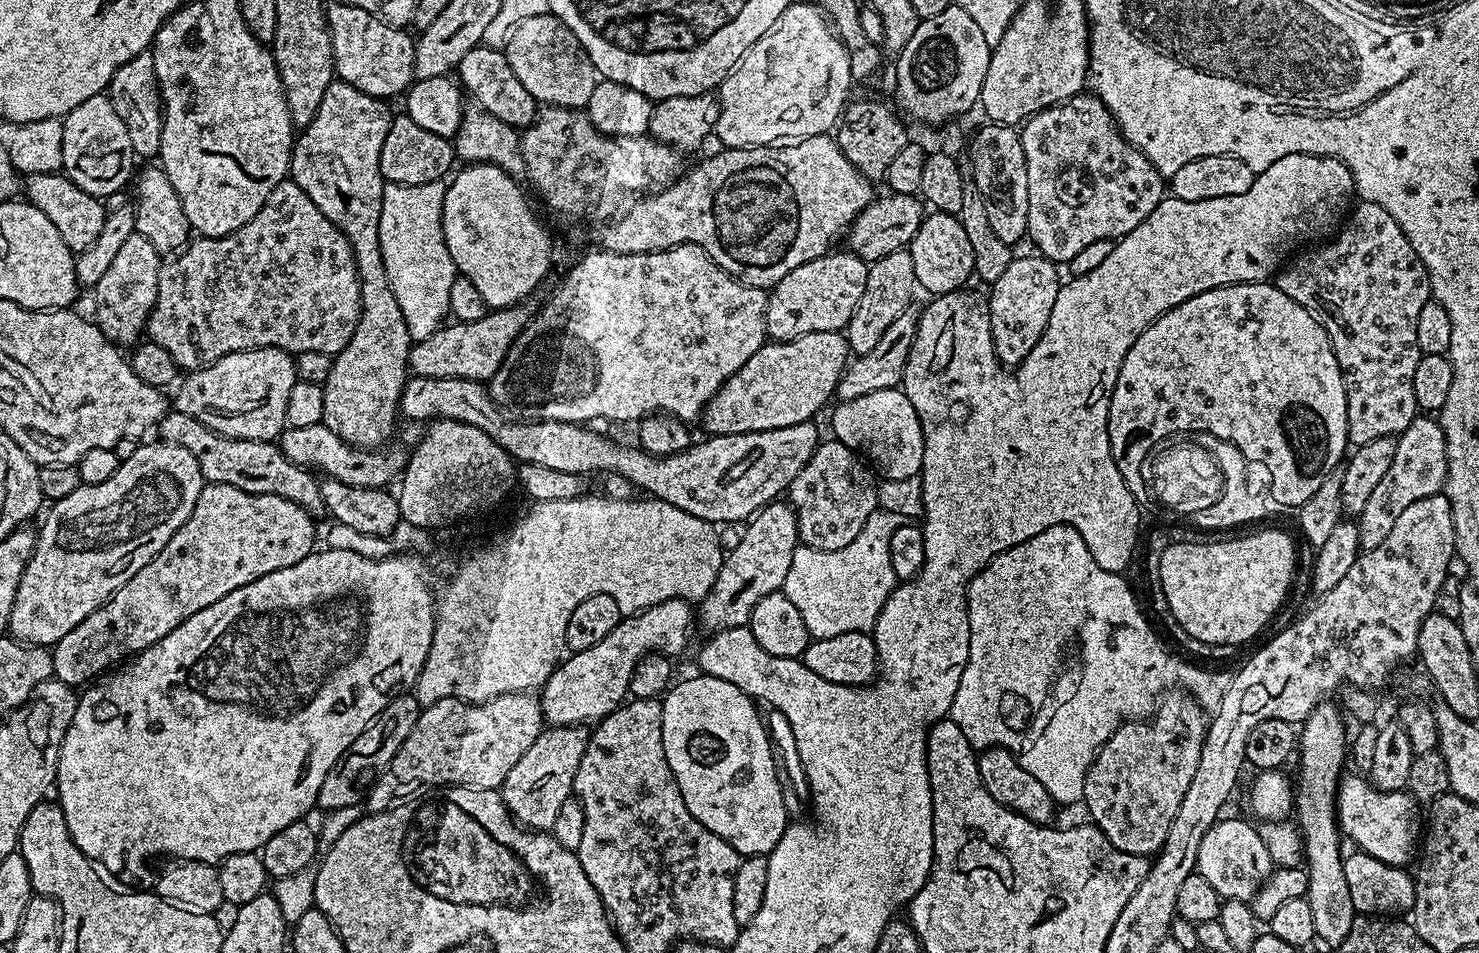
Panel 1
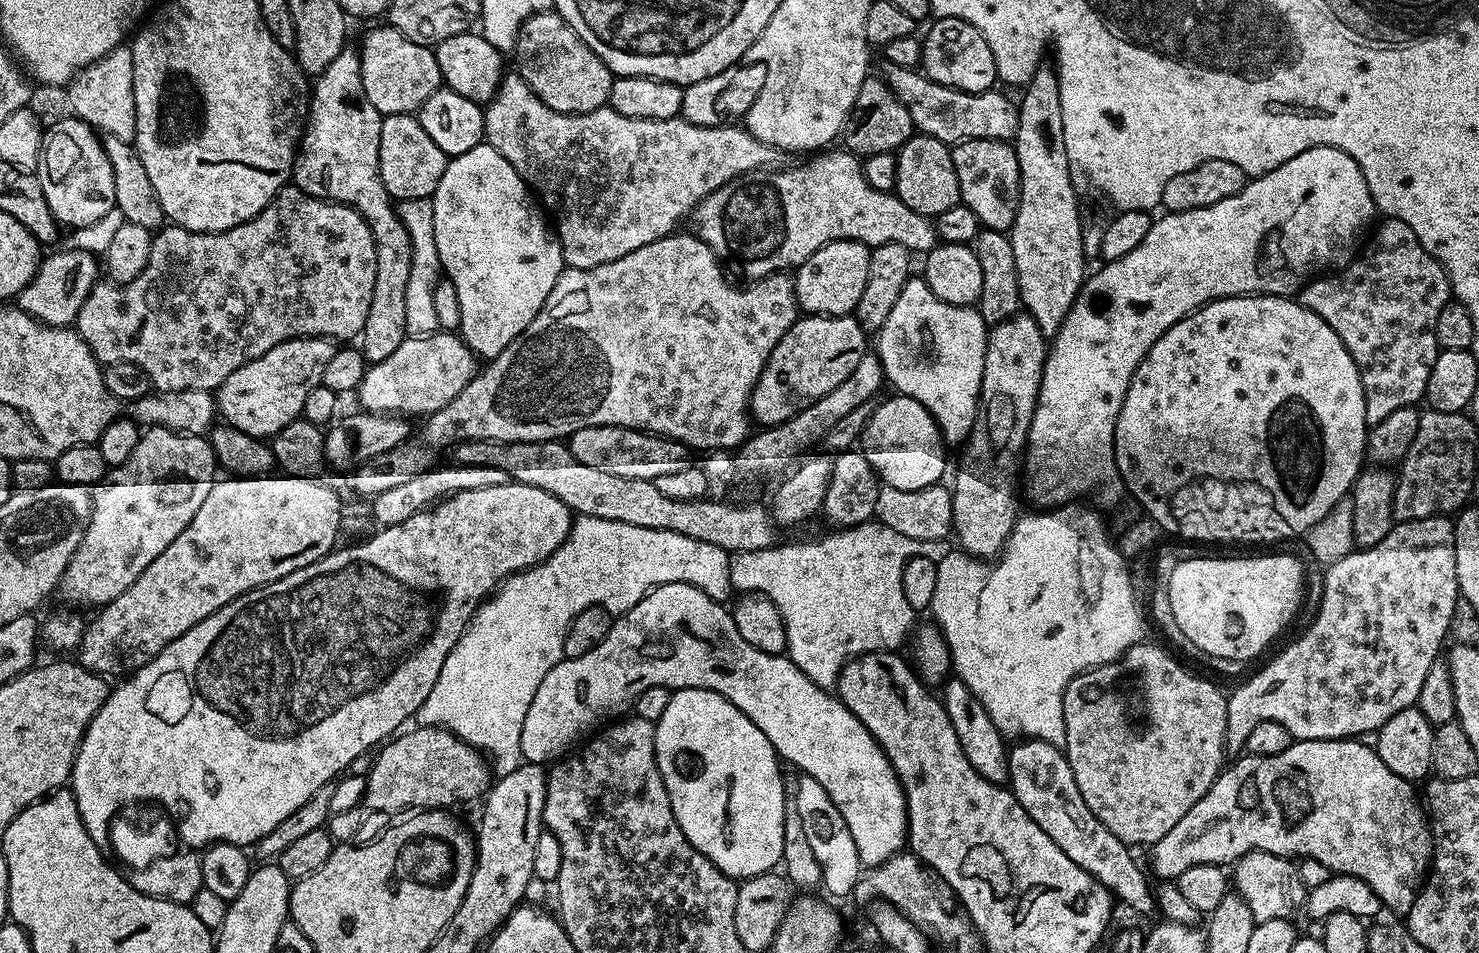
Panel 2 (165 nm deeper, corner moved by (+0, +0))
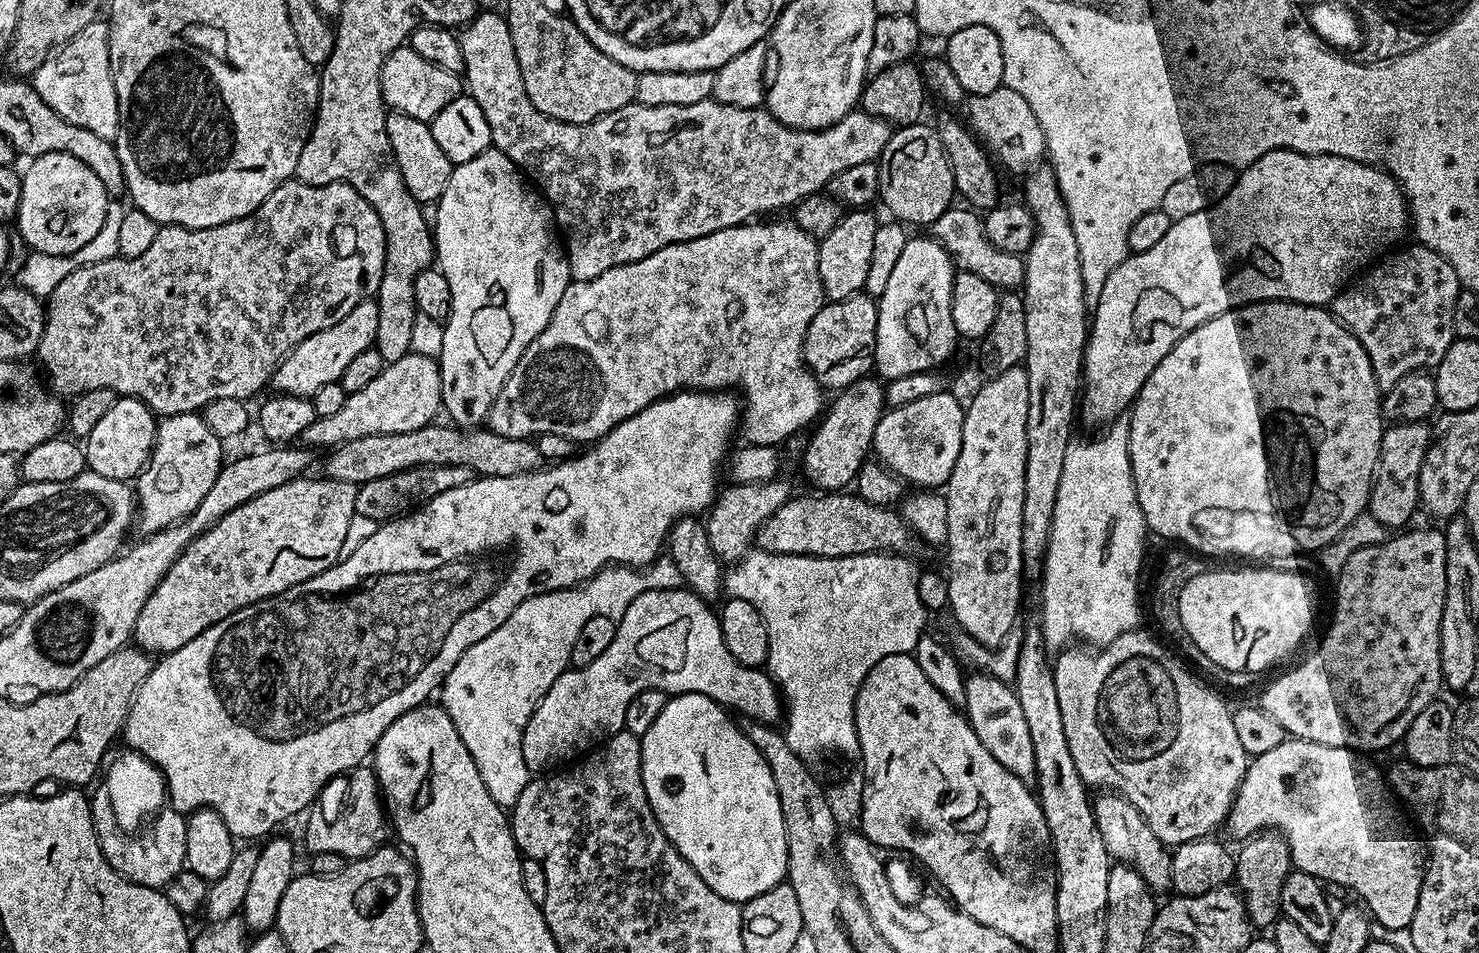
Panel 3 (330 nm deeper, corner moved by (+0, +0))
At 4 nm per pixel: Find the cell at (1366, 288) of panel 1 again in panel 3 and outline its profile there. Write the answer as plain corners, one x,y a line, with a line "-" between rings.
1419,242
1413,245
1413,248
1401,247
1396,250
1401,252
1393,251
1379,262
1373,263
1363,275
1341,288
1330,305
1332,315
1351,330
1354,338
1358,338
1358,342
1367,350
1374,378
1384,390
1392,388
1394,382
1399,382
1401,378
1406,378
1406,374
1435,369
1442,362
1446,350
1450,350
1454,339
1454,302
1462,290
1458,274
1454,274
1454,266
1450,266
1450,262
1442,258
1442,254

